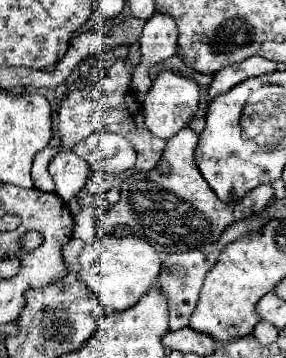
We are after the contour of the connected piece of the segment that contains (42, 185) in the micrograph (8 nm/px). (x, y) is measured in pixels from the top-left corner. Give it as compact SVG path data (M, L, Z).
M48 145L42 151L38 151L36 157L34 157L34 163L32 163L32 181L34 181L34 187L40 191L54 191L55 185L52 177L50 177L50 173L48 173L48 163L50 163L50 159L52 159L52 155L56 151L60 151L60 147L54 149L54 147Z

